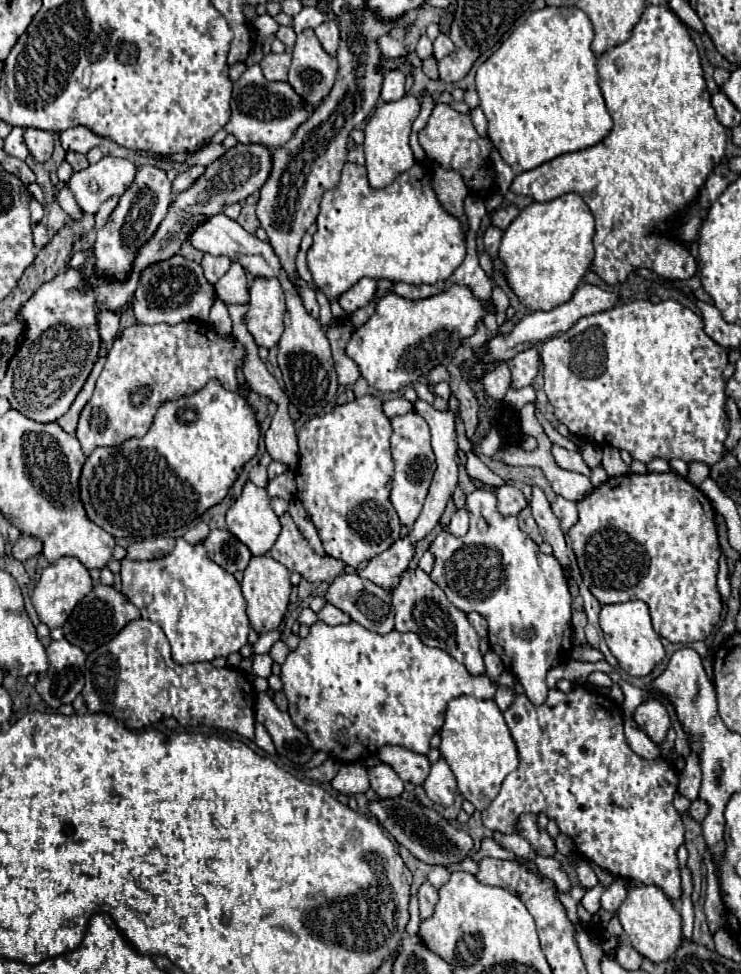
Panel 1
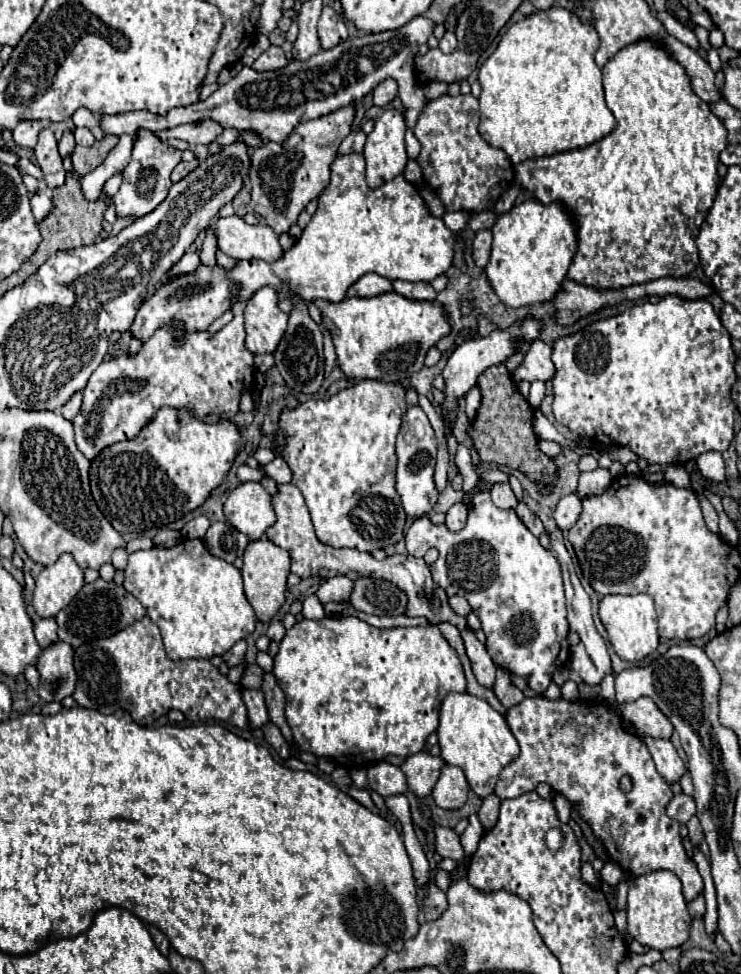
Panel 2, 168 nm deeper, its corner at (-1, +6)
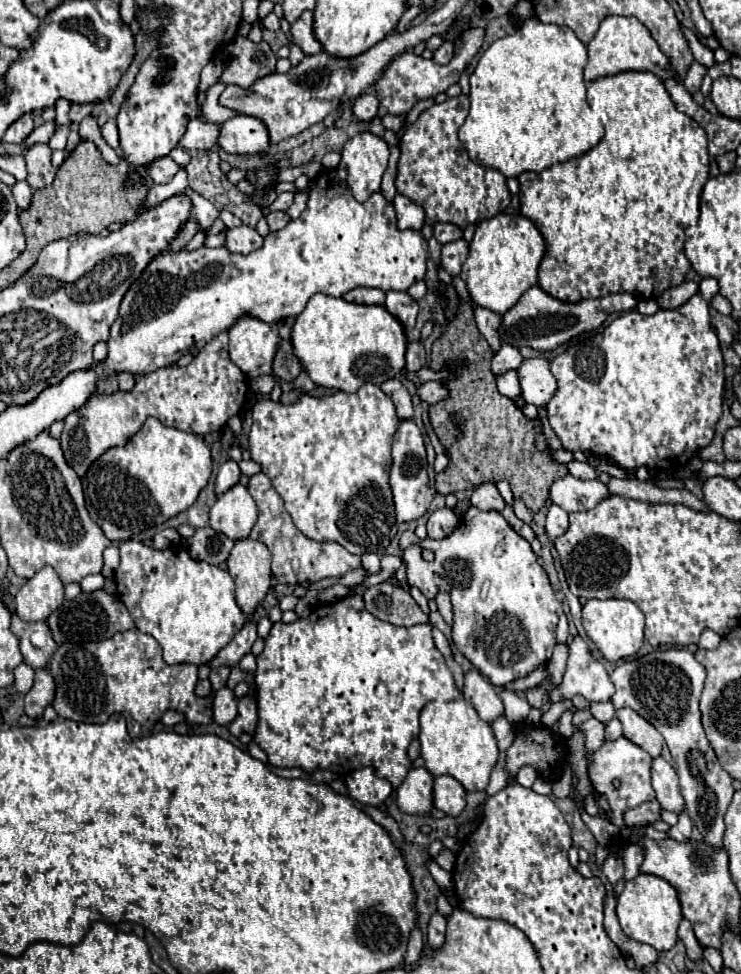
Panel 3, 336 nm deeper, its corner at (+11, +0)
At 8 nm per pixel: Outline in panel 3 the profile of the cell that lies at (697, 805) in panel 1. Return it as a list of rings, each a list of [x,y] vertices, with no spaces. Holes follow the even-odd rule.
[[[649,801],[649,803],[641,803],[639,807],[633,807],[629,811],[625,811],[625,823],[627,825],[649,825],[651,821],[659,819],[661,813],[661,805],[657,801]]]

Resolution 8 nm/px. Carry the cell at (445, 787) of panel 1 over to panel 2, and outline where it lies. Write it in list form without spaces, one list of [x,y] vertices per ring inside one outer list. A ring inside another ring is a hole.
[[[443,765],[441,775],[433,787],[433,799],[441,809],[459,809],[467,799],[467,779],[455,765]]]

